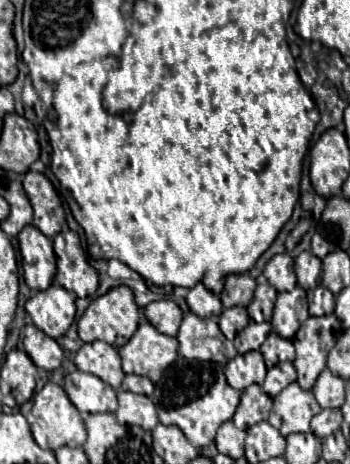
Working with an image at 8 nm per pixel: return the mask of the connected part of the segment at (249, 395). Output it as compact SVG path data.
M252 385L242 391L240 405L232 417L238 429L248 429L258 421L267 420L273 406L273 398L268 396L261 387Z

